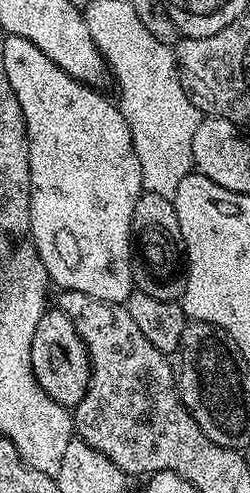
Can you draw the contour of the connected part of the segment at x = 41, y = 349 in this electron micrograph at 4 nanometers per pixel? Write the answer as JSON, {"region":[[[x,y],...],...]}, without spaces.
{"region":[[[49,309],[43,313],[36,326],[35,337],[31,341],[31,369],[44,393],[59,405],[73,409],[79,401],[83,401],[93,366],[89,364],[85,342],[79,337],[71,317],[60,309]]]}

